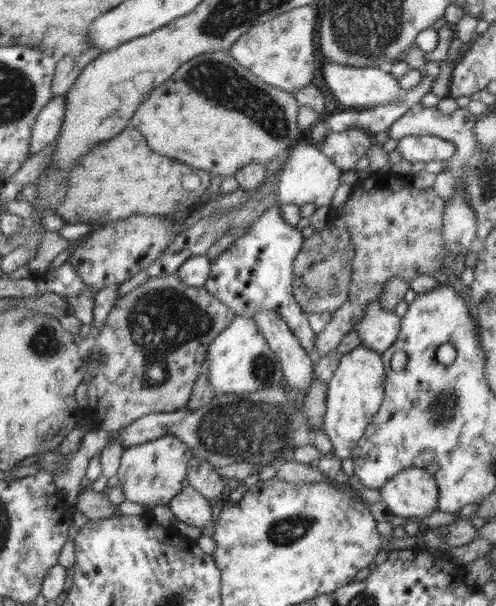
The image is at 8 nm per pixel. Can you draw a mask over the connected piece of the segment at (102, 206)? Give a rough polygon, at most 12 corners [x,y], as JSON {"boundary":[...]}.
{"boundary":[[132,125],[71,167],[55,209],[96,226],[199,203],[212,173]]}

